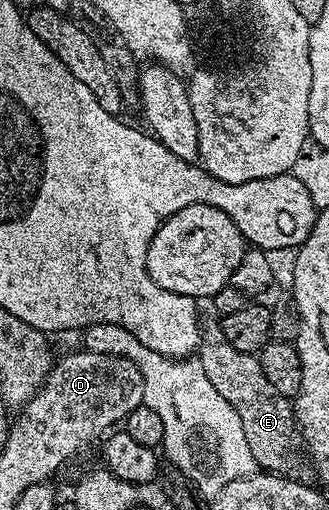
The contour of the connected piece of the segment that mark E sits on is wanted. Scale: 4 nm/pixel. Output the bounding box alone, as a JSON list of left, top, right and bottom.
[196,321,298,476]

